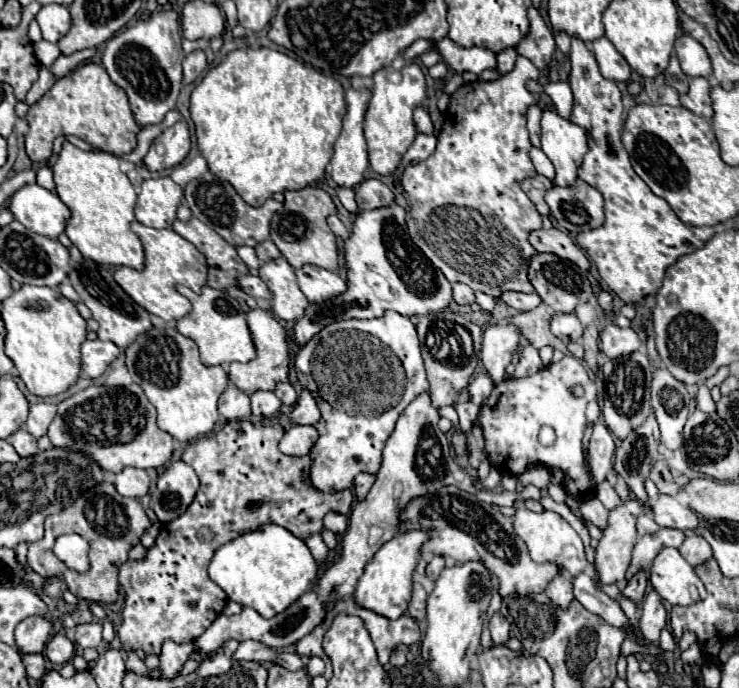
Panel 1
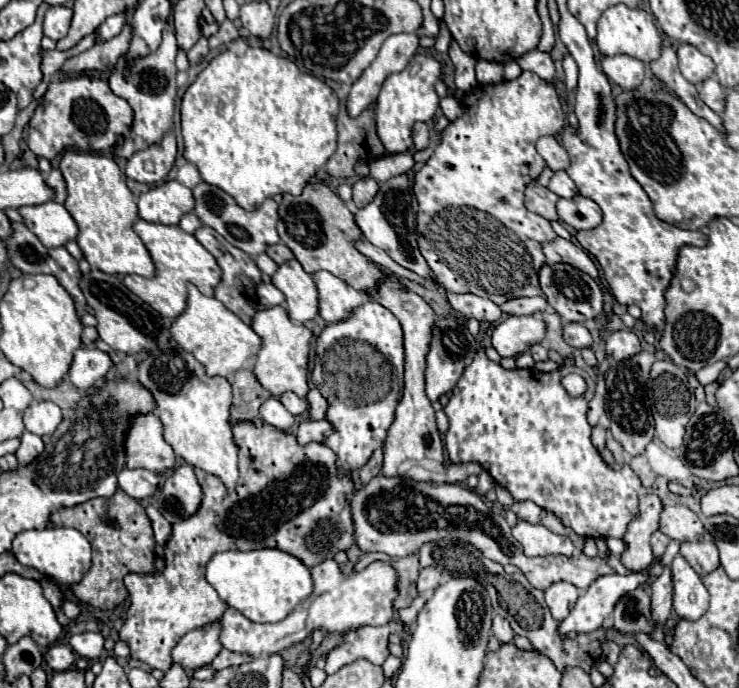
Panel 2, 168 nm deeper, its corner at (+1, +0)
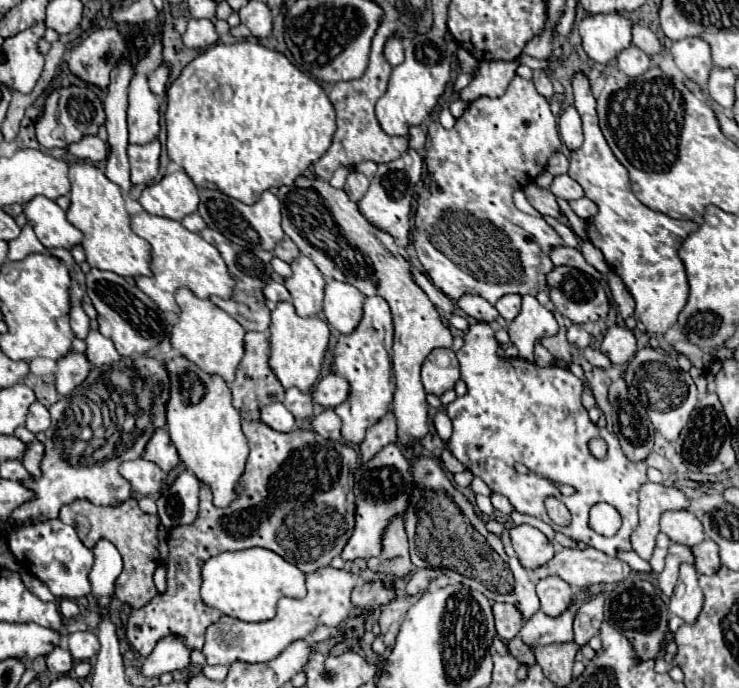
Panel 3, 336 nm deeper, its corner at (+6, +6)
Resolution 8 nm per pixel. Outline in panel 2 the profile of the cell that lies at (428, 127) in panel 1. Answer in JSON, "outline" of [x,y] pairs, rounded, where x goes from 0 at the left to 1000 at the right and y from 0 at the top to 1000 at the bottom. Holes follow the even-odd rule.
{"outline":[[[563,179],[558,188],[558,199],[560,199],[560,211],[566,219],[576,217],[582,208],[582,188],[576,179]]]}

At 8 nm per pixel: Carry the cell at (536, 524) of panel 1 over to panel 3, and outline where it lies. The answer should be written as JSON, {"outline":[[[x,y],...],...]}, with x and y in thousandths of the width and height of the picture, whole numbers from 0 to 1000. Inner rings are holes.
{"outline":[[[694,763],[689,769],[691,792],[710,827],[737,821],[748,807],[748,789],[719,763]]]}

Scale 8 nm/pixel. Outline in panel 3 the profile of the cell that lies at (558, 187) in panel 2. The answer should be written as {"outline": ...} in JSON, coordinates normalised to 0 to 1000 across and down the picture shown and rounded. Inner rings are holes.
{"outline":[[[756,254],[748,260],[743,278],[751,283],[751,286],[759,286],[759,289],[783,289],[789,286],[789,275],[781,263],[775,263],[770,254]]]}

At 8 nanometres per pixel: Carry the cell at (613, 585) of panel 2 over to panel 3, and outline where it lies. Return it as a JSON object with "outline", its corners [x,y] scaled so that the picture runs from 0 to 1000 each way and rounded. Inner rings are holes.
{"outline":[[[797,853],[778,859],[775,874],[767,888],[762,888],[756,897],[743,897],[735,888],[724,891],[705,914],[705,929],[724,940],[724,938],[740,938],[740,935],[767,935],[775,932],[775,900],[783,882],[794,874],[800,874],[805,865]]]}

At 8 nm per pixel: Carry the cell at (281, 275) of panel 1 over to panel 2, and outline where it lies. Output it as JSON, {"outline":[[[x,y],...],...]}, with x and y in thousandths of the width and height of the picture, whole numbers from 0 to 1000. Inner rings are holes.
{"outline":[[[395,376],[395,382],[379,385],[373,400],[368,403],[368,411],[387,429],[387,446],[390,446],[390,458],[392,458],[395,467],[411,469],[411,467],[419,467],[419,464],[425,464],[430,458],[430,420],[428,420],[428,411],[409,391],[409,385],[401,376]]]}

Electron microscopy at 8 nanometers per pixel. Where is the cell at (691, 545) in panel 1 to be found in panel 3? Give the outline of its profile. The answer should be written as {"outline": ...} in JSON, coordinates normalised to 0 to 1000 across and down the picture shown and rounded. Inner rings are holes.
{"outline":[[[954,783],[951,789],[935,795],[938,807],[940,807],[940,827],[951,836],[965,836],[973,824],[976,824],[976,815],[973,815],[973,795],[968,792],[968,786],[962,783]]]}

